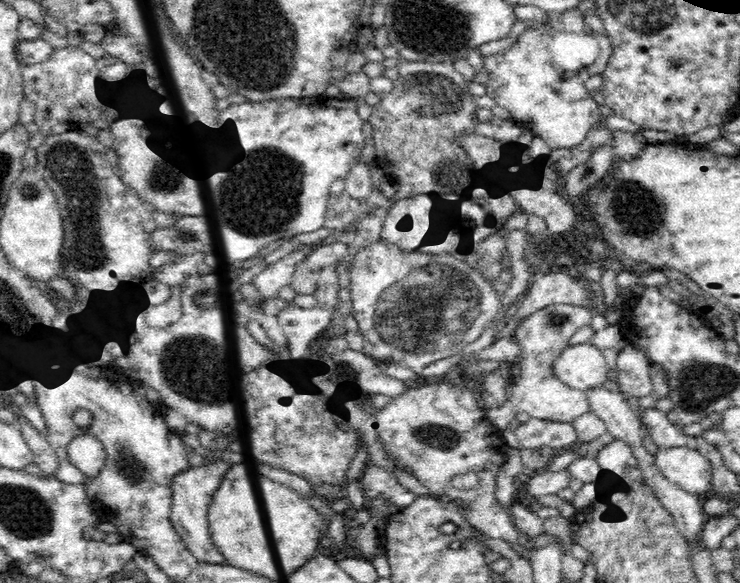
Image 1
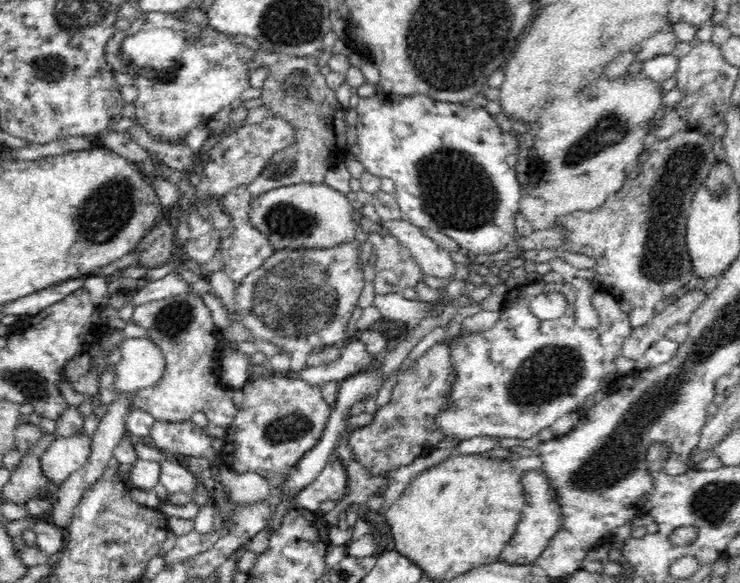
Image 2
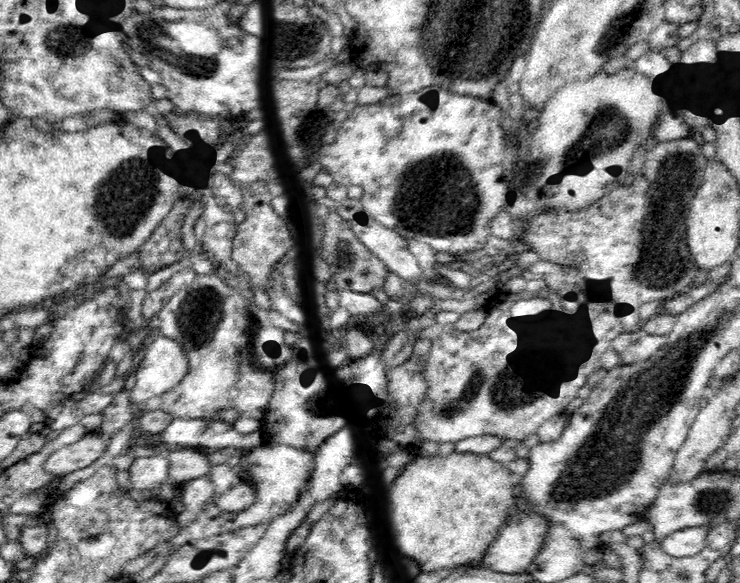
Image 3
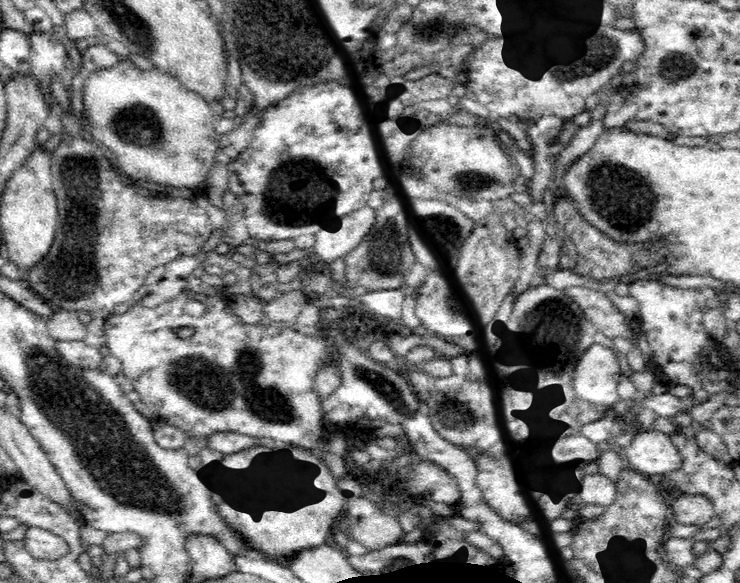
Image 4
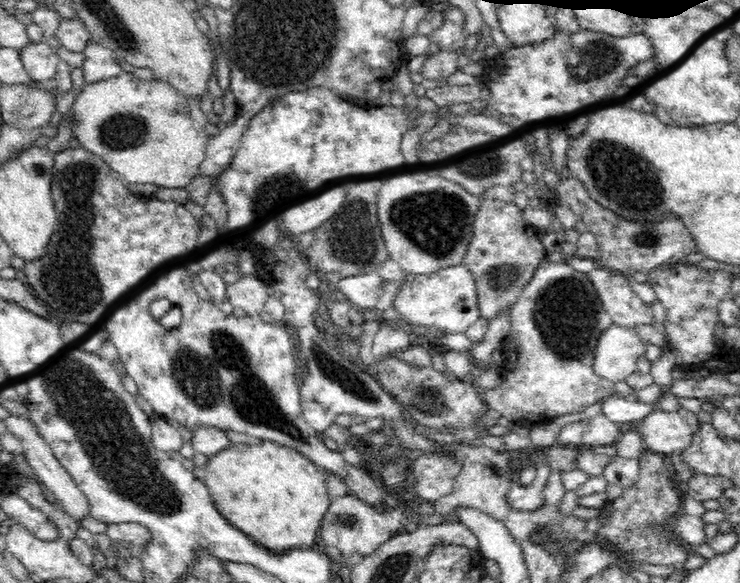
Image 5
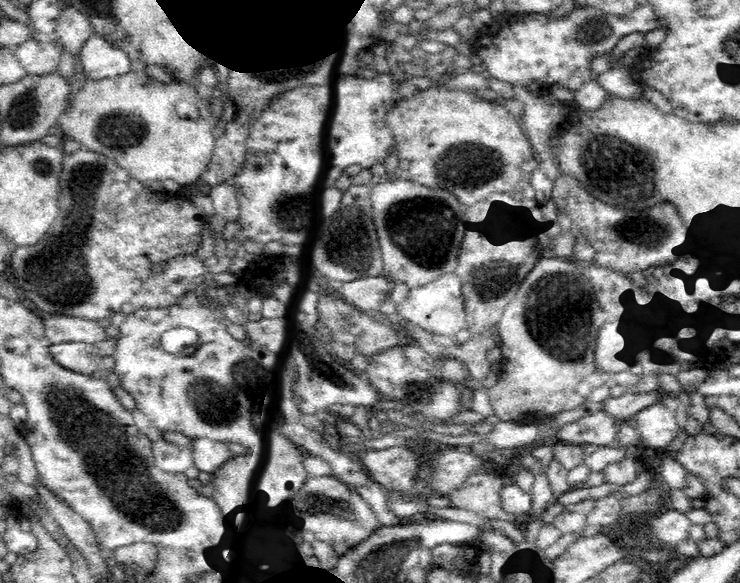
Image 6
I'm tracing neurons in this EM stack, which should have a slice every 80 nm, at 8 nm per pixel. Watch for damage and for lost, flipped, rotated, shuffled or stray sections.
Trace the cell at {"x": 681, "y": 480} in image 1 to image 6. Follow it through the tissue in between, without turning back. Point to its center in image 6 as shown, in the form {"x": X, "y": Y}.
{"x": 657, "y": 426}

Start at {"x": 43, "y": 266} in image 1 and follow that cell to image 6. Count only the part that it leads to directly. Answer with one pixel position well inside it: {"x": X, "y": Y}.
{"x": 24, "y": 190}

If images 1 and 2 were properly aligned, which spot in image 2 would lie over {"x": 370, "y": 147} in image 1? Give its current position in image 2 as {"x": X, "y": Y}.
{"x": 355, "y": 142}

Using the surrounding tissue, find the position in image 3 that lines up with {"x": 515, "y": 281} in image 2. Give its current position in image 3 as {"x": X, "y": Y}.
{"x": 493, "y": 287}

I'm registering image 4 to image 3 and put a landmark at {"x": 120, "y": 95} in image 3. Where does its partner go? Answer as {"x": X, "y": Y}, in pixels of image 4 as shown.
{"x": 630, "y": 112}

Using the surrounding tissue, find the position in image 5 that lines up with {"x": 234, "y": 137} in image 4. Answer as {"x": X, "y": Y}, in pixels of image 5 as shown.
{"x": 223, "y": 143}

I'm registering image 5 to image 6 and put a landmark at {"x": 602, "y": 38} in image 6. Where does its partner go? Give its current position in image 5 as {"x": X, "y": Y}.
{"x": 606, "y": 65}

